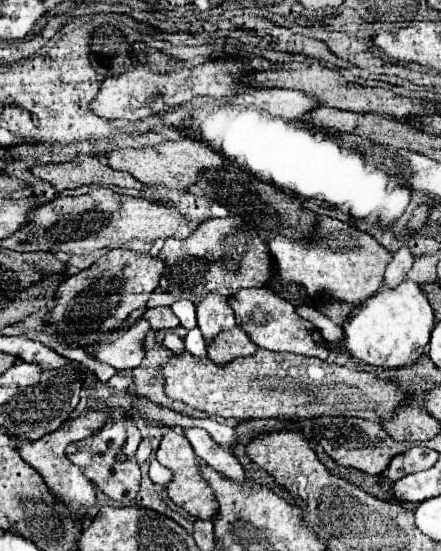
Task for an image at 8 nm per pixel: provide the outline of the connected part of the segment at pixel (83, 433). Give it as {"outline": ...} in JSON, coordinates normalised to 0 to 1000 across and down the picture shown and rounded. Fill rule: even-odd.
{"outline":[[[197,742],[193,753],[184,753],[184,757],[166,760],[166,764],[143,768],[143,775],[138,775],[134,782],[125,782],[125,786],[116,786],[116,789],[102,789],[102,793],[88,797],[88,800],[57,800],[57,804],[48,804],[48,811],[43,811],[43,822],[48,822],[52,837],[66,840],[75,851],[84,851],[84,855],[98,862],[98,869],[102,869],[107,884],[116,887],[116,895],[120,895],[129,906],[138,906],[143,913],[152,913],[170,938],[193,935],[197,924],[215,913],[215,884],[206,880],[206,873],[193,869],[193,862],[184,858],[184,851],[170,848],[170,844],[152,833],[147,811],[152,811],[156,804],[175,804],[179,797],[193,797],[193,793],[211,789],[224,775],[234,775],[238,768],[252,768],[252,764],[256,764],[252,746],[243,746],[243,742],[220,742],[220,746]]]}

